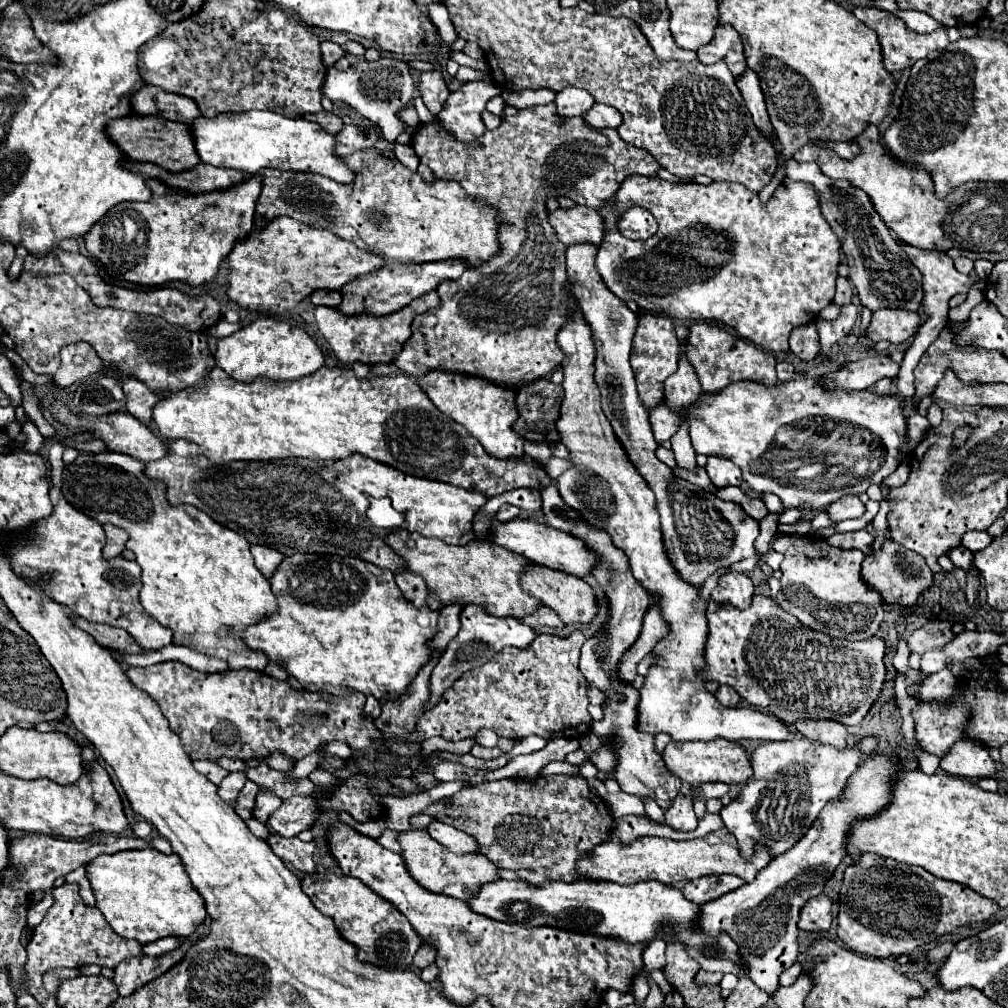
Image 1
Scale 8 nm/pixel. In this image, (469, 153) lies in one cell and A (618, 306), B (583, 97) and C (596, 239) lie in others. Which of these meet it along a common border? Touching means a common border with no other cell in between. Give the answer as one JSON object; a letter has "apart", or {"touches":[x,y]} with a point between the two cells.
{"A":{"touches":[565,263]},"B":{"touches":[565,116]},"C":{"touches":[555,232]}}

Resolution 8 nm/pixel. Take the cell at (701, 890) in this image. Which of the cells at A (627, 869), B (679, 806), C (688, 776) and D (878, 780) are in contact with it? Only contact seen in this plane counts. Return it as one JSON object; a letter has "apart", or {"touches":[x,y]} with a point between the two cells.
{"A":{"touches":[719,874]},"B":"apart","C":"apart","D":{"touches":[722,895]}}

